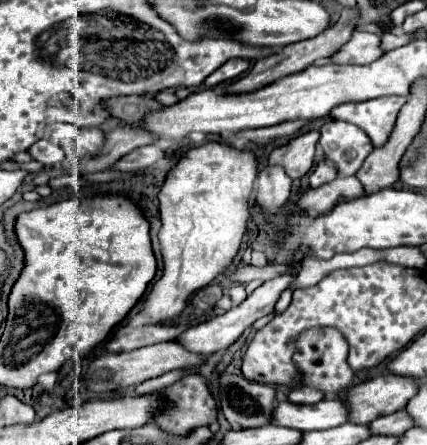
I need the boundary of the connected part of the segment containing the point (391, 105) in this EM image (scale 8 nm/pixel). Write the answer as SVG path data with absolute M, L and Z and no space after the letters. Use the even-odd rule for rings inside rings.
M379 97L371 101L361 101L361 103L345 103L345 105L333 107L333 113L329 113L327 117L357 125L369 135L375 147L381 147L387 143L395 127L395 119L405 103L407 103L407 97Z

